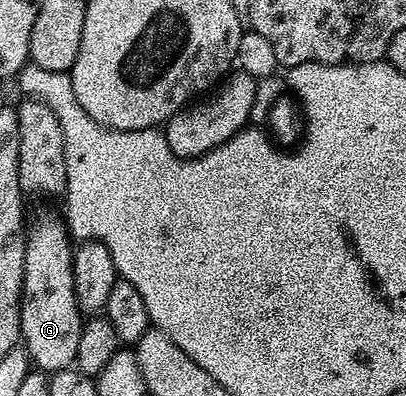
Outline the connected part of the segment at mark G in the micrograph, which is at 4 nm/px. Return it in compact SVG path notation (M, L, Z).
M44 214L41 218L31 219L30 225L26 230L26 237L24 239L24 291L20 294L20 336L22 339L23 349L28 351L29 359L33 363L36 362L41 371L51 372L53 370L67 370L75 363L76 353L78 352L78 336L80 335L80 328L82 325L82 315L76 297L74 296L74 272L72 271L72 252L74 249L73 239L68 233L68 228L63 217L55 218L52 214Z

